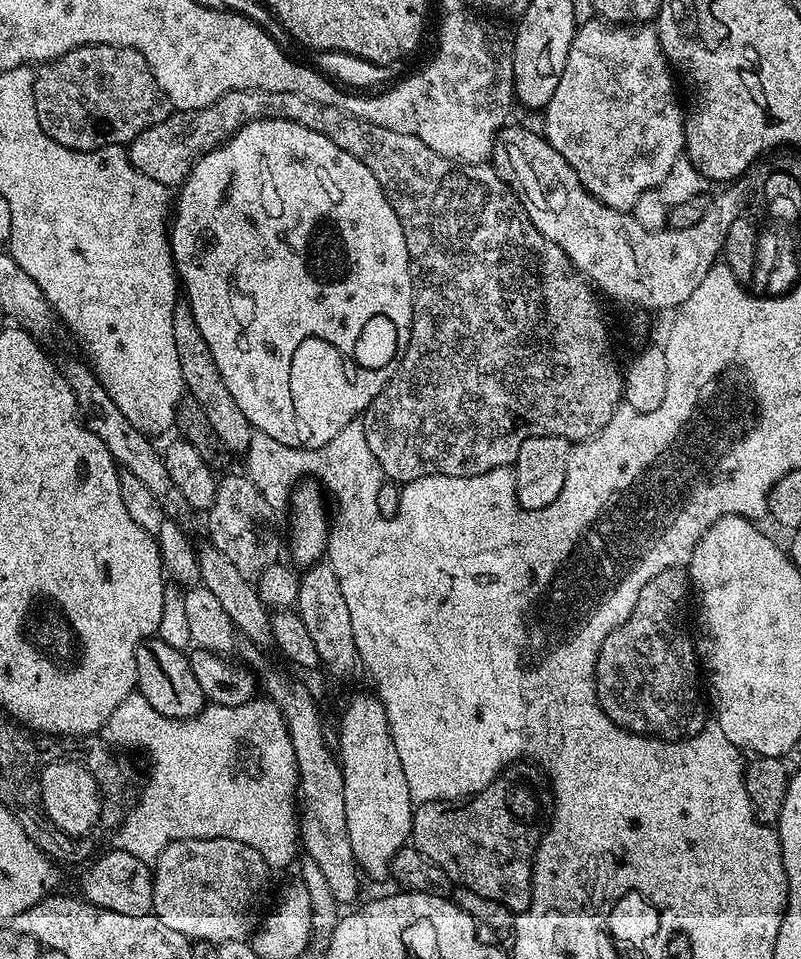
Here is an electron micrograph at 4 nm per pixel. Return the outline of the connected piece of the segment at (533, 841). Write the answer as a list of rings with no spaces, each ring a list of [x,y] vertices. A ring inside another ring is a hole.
[[[517,762],[470,797],[415,805],[410,844],[444,871],[453,885],[474,890],[482,898],[494,898],[494,902],[502,902],[513,914],[519,914],[532,901],[532,866],[551,806],[552,789],[544,773],[531,762]]]

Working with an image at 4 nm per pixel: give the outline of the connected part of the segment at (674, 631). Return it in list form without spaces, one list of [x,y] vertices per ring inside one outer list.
[[[667,568],[646,582],[630,618],[626,618],[626,622],[619,624],[606,638],[606,642],[602,642],[602,650],[596,659],[596,701],[619,728],[670,741],[694,736],[706,727],[706,696],[702,691],[698,644],[694,639],[693,625],[692,628],[688,625],[691,616],[693,619],[694,589],[688,569]]]

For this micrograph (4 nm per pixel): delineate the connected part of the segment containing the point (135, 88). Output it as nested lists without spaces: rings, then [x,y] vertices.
[[[83,44],[81,48],[62,54],[57,60],[47,61],[44,69],[36,72],[34,82],[34,106],[42,130],[54,142],[75,152],[93,152],[99,148],[109,148],[115,144],[131,144],[142,130],[158,126],[171,116],[174,109],[168,95],[158,86],[146,58],[133,48],[123,48],[117,44]]]

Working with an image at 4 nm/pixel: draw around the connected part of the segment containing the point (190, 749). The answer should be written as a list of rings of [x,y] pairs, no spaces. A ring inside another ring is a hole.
[[[138,690],[118,702],[118,710],[114,710],[105,723],[112,741],[117,744],[129,742],[137,753],[145,752],[152,763],[148,781],[144,789],[139,789],[135,801],[138,806],[138,810],[134,810],[136,822],[125,815],[118,824],[119,847],[139,860],[152,862],[167,844],[173,844],[175,840],[230,838],[258,850],[272,870],[284,868],[292,859],[297,859],[298,762],[280,705],[272,698],[260,699],[233,708],[208,702],[200,713],[188,720],[175,720],[158,714],[158,710],[154,710]]]

